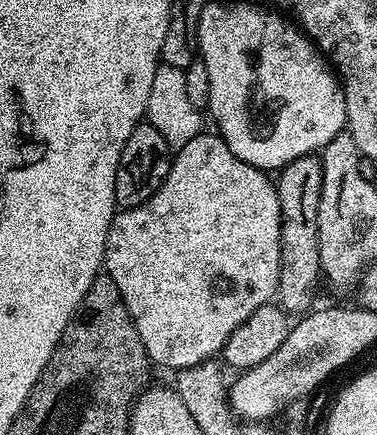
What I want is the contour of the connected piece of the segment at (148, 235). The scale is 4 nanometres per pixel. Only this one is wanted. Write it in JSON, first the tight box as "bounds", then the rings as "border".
{"bounds":[104,133,281,369],"border":[[[201,133],[179,148],[158,192],[147,203],[115,214],[108,229],[104,271],[120,289],[151,364],[181,369],[215,358],[239,325],[275,298],[281,224],[275,180],[261,167],[240,161],[217,133]]]}

